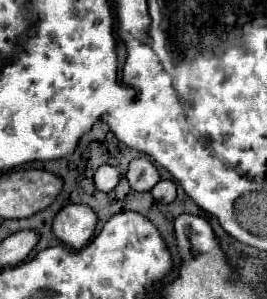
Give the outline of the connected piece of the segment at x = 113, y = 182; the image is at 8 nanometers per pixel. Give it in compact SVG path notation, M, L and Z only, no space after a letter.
M101 166L97 168L97 188L103 192L109 192L117 186L119 182L119 174L113 166Z

